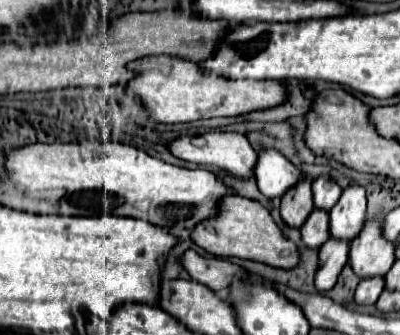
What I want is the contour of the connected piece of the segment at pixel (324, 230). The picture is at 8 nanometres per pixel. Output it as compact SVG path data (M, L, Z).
M313 209L311 217L301 227L301 241L307 249L319 249L319 247L323 247L323 241L327 241L331 237L327 217L329 217L329 213Z

